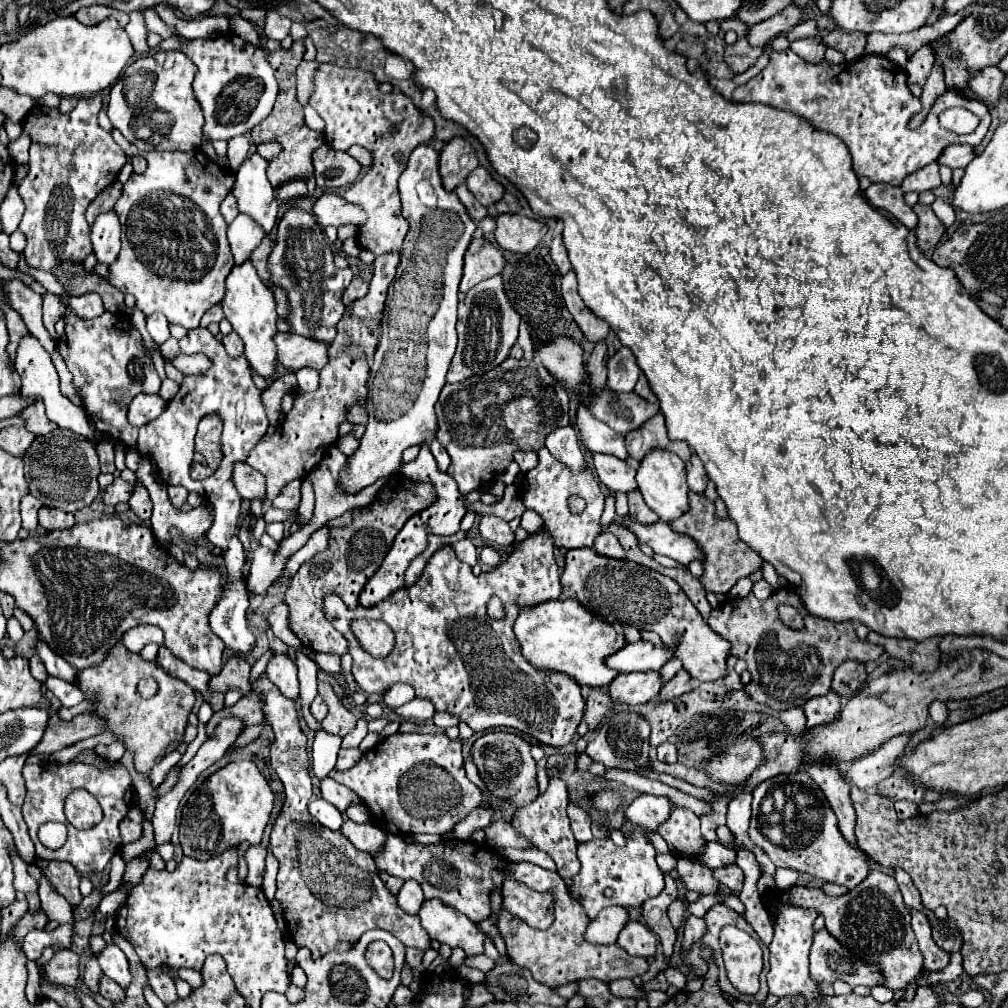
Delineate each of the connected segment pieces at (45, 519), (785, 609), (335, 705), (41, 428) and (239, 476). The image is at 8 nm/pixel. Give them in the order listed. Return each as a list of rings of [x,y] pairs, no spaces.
[[[41,508],[39,510],[39,524],[49,532],[65,530],[65,528],[75,526],[75,518],[73,518],[73,514],[57,510],[57,508]]]
[[[781,604],[777,610],[779,610],[781,622],[783,622],[787,628],[793,628],[793,630],[801,630],[801,628],[803,628],[803,616],[801,616],[793,606]]]
[[[319,686],[319,694],[329,706],[329,712],[325,720],[321,722],[321,728],[325,732],[337,734],[337,736],[347,736],[351,730],[355,730],[355,716],[343,706],[343,702],[333,694],[331,686]]]
[[[41,402],[31,404],[31,406],[23,412],[23,420],[25,420],[25,426],[27,426],[29,430],[33,430],[37,436],[41,436],[41,434],[51,434],[53,430],[59,428],[55,422],[51,422],[51,420],[45,416],[45,406],[43,406]]]
[[[235,462],[235,466],[233,466],[233,482],[235,482],[237,492],[243,498],[247,498],[247,500],[265,498],[263,474],[259,474],[247,462]]]

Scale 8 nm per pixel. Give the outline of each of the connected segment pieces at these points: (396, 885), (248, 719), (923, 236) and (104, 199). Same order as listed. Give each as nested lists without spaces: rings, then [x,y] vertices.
[[[379,872],[379,876],[381,876],[381,880],[385,882],[385,886],[391,890],[391,894],[399,894],[399,890],[401,890],[401,886],[403,886],[403,880],[401,880],[401,878],[395,878],[395,876],[387,874],[387,872]]]
[[[255,692],[247,694],[247,698],[241,698],[235,706],[231,708],[223,708],[219,712],[213,714],[213,718],[207,722],[205,730],[207,734],[215,732],[217,724],[225,718],[239,718],[243,722],[243,726],[257,726],[263,722],[263,712],[261,712],[261,702],[259,702],[259,696]]]
[[[915,204],[913,212],[917,214],[917,228],[915,228],[915,236],[917,236],[917,246],[921,252],[935,248],[935,244],[941,240],[945,228],[943,224],[935,218],[931,206],[921,206]]]
[[[119,180],[111,182],[111,184],[89,204],[89,208],[87,208],[87,222],[93,224],[95,218],[97,218],[97,214],[111,210],[111,208],[115,206],[117,198],[121,196],[121,190],[123,190],[123,184],[121,184]]]

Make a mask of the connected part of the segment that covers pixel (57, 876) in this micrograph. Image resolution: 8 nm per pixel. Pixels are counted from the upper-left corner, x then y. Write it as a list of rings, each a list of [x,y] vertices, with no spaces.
[[[37,860],[37,864],[43,868],[43,874],[47,874],[51,886],[55,886],[55,890],[59,890],[59,894],[65,896],[73,908],[77,908],[83,900],[79,892],[79,872],[67,862]]]

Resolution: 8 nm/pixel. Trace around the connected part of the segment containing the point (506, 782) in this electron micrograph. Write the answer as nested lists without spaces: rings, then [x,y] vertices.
[[[487,732],[479,736],[471,748],[473,762],[479,768],[479,776],[487,790],[499,800],[511,800],[517,808],[533,802],[539,794],[535,780],[535,760],[531,756],[531,742],[513,732]]]

